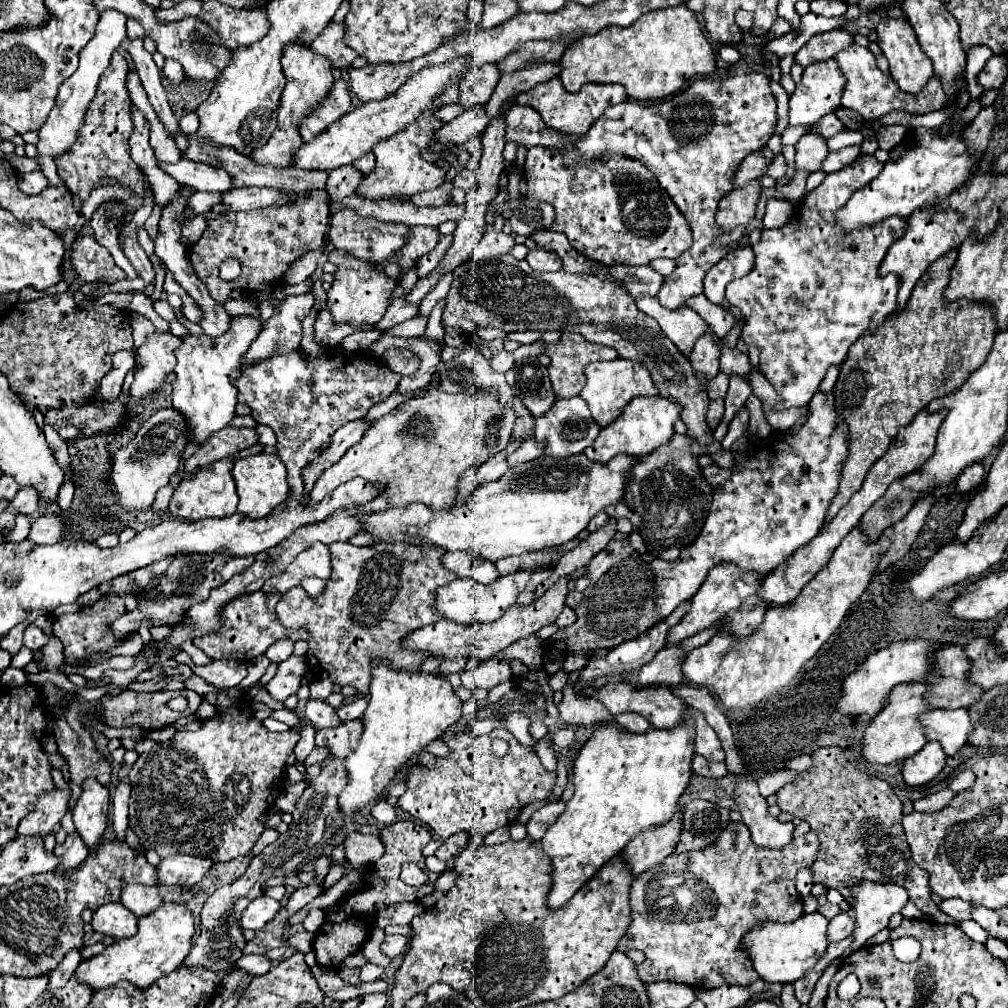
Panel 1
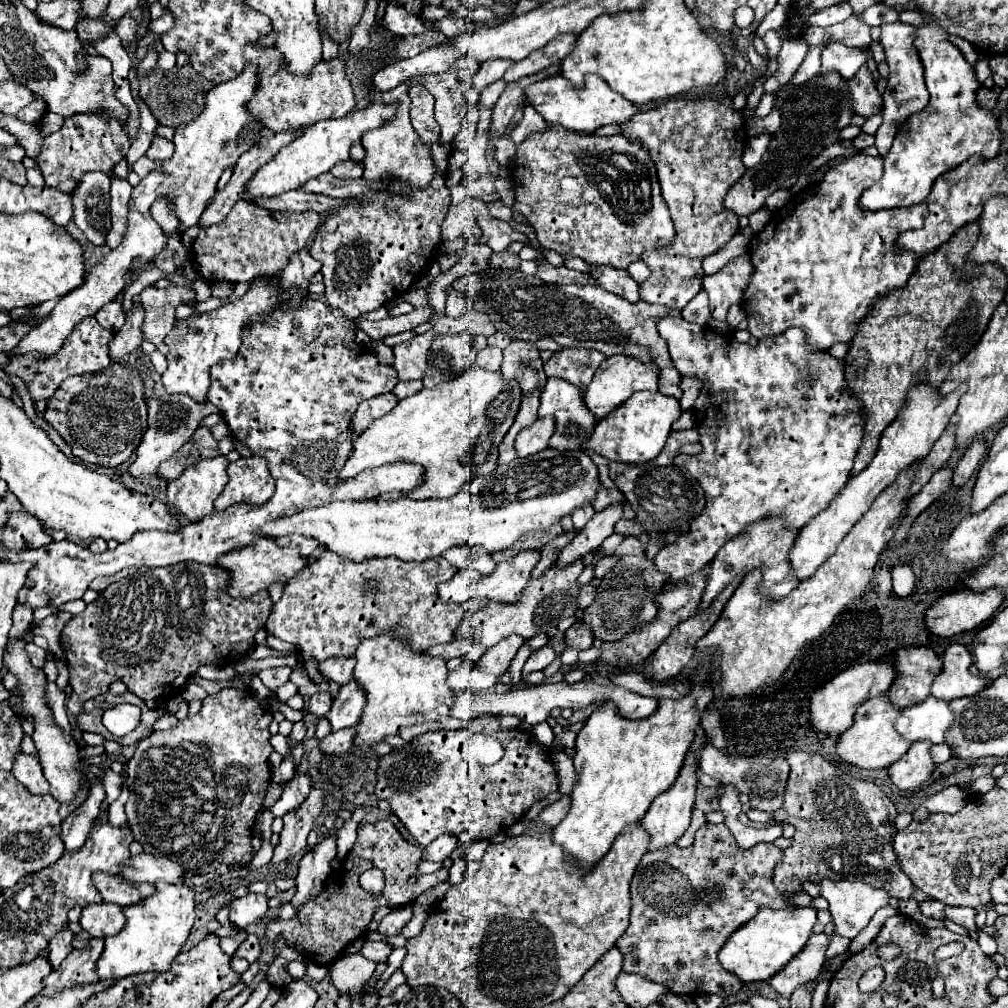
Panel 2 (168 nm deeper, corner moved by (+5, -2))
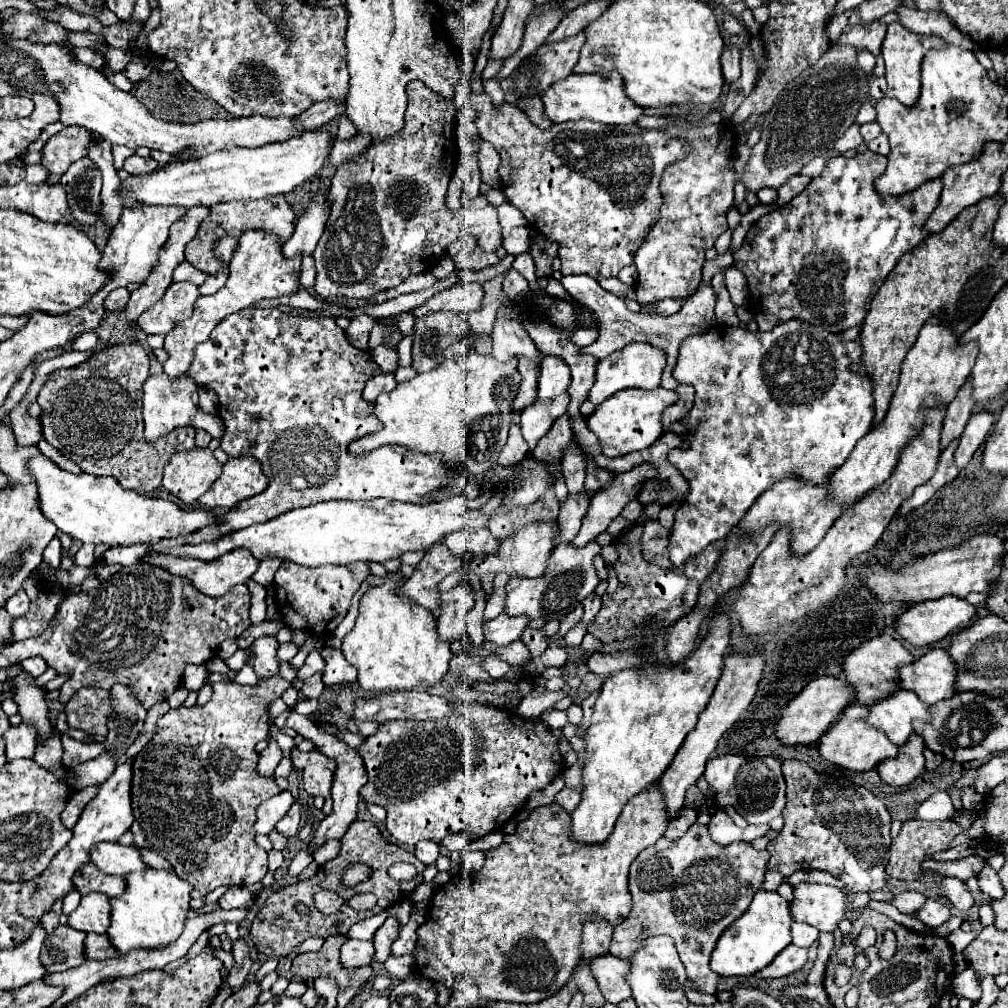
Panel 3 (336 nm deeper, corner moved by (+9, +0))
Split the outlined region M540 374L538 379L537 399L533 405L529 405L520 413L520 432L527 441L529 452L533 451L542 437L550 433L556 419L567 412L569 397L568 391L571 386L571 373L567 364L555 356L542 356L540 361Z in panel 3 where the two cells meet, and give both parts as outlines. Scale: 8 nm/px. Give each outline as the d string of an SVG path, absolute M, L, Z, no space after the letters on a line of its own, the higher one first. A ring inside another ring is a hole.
M542 356L540 361L537 397L539 400L567 395L571 386L571 373L567 364L555 356Z
M562 395L551 400L535 400L520 413L520 432L527 441L529 452L533 451L542 437L550 433L556 419L567 412L569 397Z

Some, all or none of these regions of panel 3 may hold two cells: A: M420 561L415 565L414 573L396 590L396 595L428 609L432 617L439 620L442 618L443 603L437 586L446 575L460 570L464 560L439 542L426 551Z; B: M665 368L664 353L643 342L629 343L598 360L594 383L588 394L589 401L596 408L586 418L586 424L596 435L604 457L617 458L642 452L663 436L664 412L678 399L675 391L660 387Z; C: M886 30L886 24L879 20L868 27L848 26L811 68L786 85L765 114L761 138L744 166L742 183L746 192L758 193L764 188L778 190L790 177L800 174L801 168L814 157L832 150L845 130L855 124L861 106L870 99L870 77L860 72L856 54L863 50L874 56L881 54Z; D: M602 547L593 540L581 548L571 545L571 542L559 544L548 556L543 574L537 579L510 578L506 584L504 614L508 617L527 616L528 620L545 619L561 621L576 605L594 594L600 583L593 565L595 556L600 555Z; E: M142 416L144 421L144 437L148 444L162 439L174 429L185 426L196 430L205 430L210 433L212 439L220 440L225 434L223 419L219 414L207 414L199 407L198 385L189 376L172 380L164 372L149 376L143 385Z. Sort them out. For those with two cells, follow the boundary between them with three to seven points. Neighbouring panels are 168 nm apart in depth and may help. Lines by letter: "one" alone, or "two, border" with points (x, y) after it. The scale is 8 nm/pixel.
A: one
B: two, border (659, 387), (651, 389), (637, 387), (622, 389), (596, 406)
C: two, border (832, 46), (849, 46), (856, 53)
D: one
E: one

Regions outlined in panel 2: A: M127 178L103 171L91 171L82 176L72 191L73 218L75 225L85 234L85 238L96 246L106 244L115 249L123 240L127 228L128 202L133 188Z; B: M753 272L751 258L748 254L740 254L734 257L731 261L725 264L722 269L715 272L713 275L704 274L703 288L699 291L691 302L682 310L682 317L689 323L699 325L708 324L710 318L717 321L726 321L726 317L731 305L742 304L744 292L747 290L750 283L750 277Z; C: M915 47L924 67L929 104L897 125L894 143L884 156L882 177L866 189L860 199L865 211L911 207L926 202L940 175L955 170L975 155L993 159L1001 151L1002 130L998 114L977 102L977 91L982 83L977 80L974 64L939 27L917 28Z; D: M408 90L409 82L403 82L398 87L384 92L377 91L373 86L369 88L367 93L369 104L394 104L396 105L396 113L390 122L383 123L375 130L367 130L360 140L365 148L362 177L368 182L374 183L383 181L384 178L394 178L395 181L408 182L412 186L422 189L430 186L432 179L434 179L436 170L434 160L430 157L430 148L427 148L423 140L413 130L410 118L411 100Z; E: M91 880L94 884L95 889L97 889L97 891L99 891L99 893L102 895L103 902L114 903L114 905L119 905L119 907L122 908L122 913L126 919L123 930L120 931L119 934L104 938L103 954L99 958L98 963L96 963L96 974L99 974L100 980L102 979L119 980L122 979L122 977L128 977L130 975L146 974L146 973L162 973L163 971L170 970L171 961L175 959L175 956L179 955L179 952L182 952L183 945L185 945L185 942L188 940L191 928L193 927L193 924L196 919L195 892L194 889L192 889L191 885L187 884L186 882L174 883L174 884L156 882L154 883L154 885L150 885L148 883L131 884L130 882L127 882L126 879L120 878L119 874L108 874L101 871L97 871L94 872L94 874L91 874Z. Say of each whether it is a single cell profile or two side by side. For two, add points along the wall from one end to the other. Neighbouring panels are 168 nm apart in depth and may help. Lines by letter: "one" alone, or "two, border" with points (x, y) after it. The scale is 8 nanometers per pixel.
A: two, border (108, 174), (110, 227), (105, 235), (106, 243)
B: two, border (702, 290), (707, 294), (708, 307), (712, 317)
C: one
D: one
E: two, border (154, 885), (154, 890), (145, 898), (121, 907)

